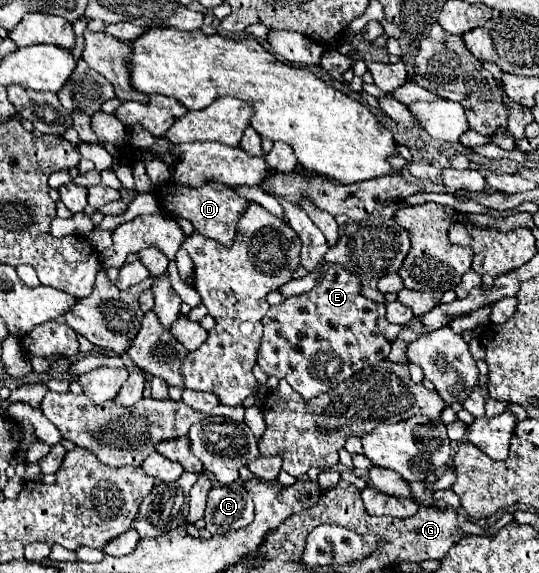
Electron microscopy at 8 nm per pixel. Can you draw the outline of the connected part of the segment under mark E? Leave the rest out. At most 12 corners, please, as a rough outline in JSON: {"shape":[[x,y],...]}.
{"shape":[[332,263],[268,310],[256,360],[304,400],[386,360],[376,302]]}

